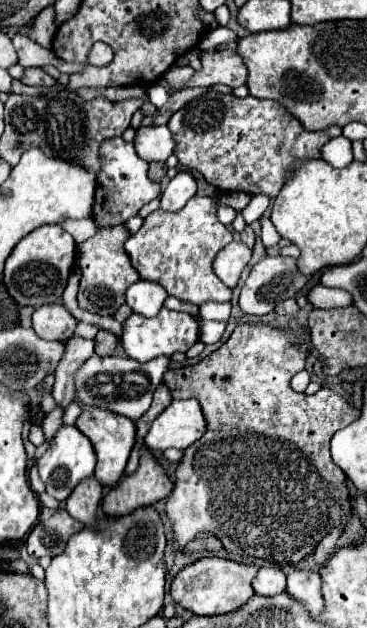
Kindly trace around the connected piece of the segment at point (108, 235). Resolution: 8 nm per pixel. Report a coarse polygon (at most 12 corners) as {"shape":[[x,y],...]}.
{"shape":[[123,224],[79,244],[83,310],[113,316],[139,280]]}

